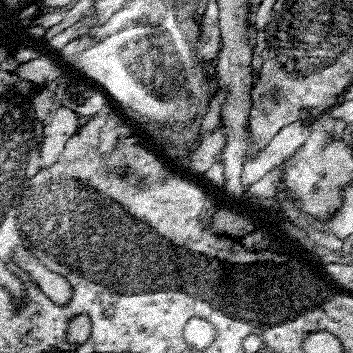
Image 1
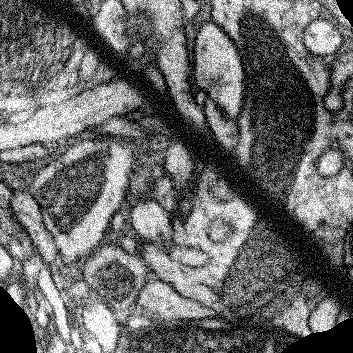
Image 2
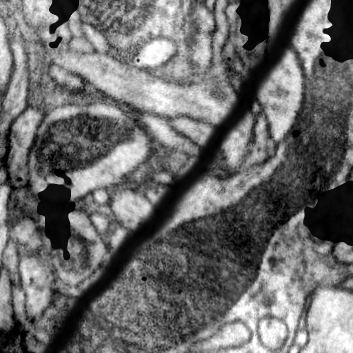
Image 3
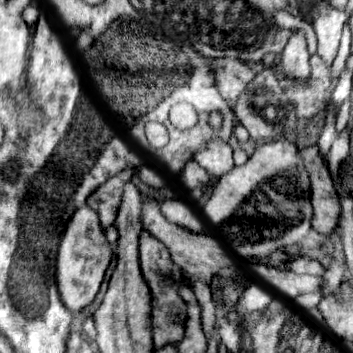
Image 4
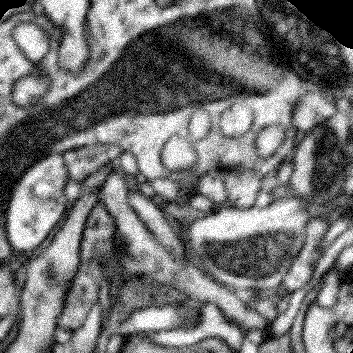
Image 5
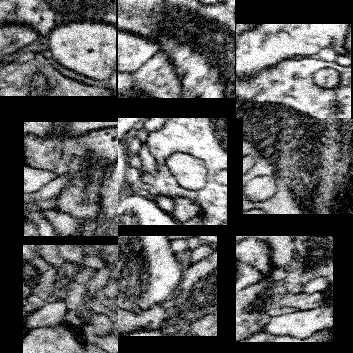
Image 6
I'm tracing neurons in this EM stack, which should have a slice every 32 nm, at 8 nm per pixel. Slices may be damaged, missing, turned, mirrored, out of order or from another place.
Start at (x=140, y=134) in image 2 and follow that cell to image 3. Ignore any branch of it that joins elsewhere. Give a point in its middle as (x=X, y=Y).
(x=164, y=134)

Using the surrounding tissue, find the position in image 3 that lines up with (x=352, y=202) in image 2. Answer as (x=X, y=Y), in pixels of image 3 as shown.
(x=324, y=272)

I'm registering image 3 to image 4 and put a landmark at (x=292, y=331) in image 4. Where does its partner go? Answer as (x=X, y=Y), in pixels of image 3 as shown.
(x=134, y=10)

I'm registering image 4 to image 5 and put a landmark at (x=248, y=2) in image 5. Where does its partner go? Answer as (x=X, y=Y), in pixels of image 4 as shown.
(x=124, y=9)

